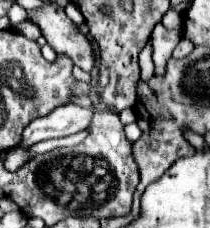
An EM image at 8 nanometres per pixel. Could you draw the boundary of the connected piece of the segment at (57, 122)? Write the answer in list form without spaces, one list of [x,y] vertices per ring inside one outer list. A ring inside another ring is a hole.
[[[65,104],[55,108],[51,114],[45,118],[33,120],[25,130],[21,138],[21,146],[29,148],[37,142],[49,140],[49,138],[65,138],[71,134],[77,134],[85,130],[91,122],[91,110],[75,106],[75,104]]]

